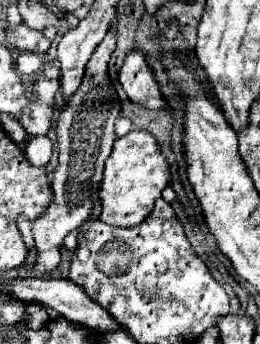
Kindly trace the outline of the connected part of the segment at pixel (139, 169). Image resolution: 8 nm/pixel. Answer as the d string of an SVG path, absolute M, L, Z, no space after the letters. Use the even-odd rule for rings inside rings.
M144 130L128 132L124 138L116 138L114 150L104 166L104 178L100 184L100 220L110 226L120 228L134 228L138 226L152 210L152 204L156 198L160 198L162 190L170 182L170 172L164 156L160 154L160 148L156 144L156 138Z

